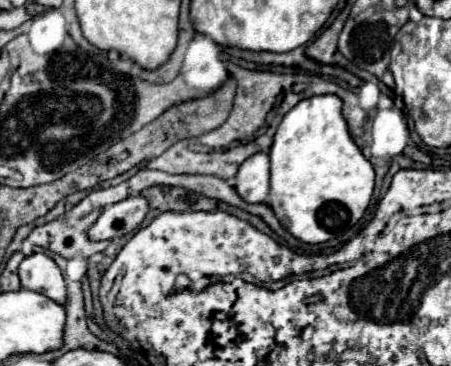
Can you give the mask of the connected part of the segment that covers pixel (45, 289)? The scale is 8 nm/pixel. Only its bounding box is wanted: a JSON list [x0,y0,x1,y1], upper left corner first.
[18,253,66,305]

